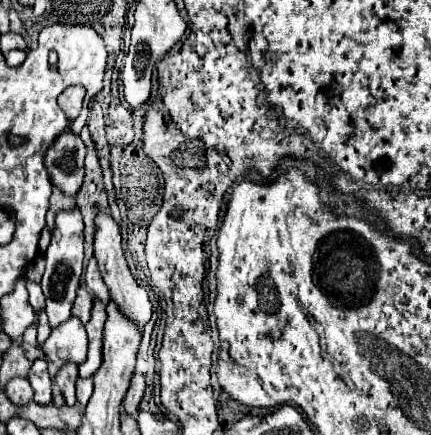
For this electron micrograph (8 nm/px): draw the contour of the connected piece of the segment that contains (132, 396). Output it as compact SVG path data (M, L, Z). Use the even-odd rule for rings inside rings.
M134 372L132 380L130 380L130 388L124 396L124 410L126 414L136 414L138 412L138 404L144 396L144 390L146 390L146 382L144 382L144 376L140 372Z

